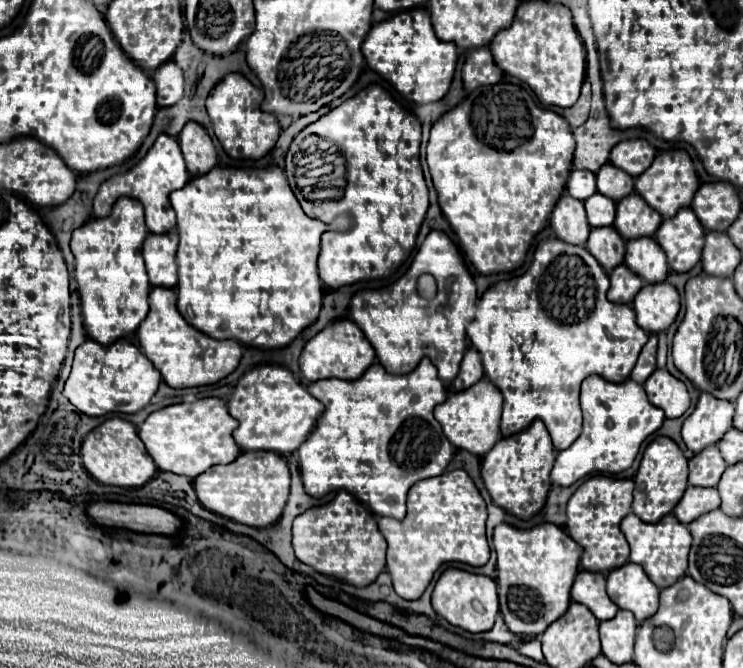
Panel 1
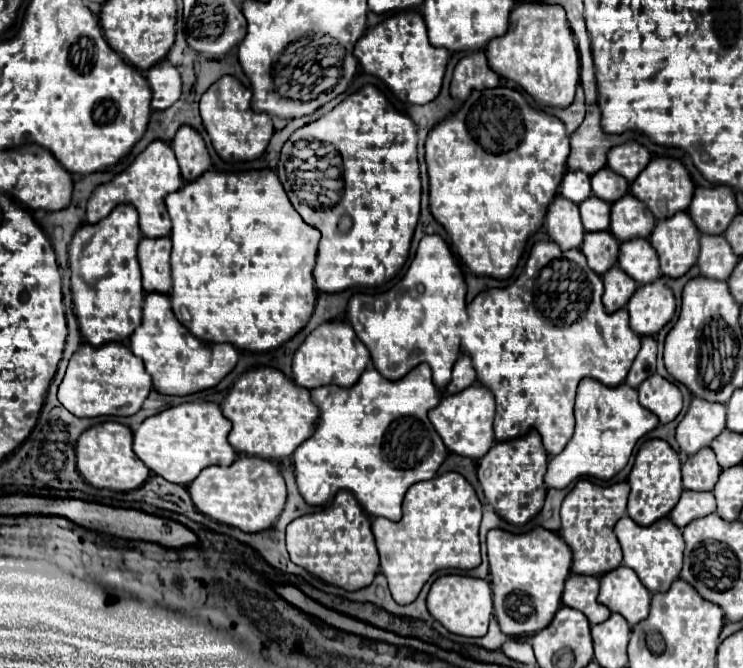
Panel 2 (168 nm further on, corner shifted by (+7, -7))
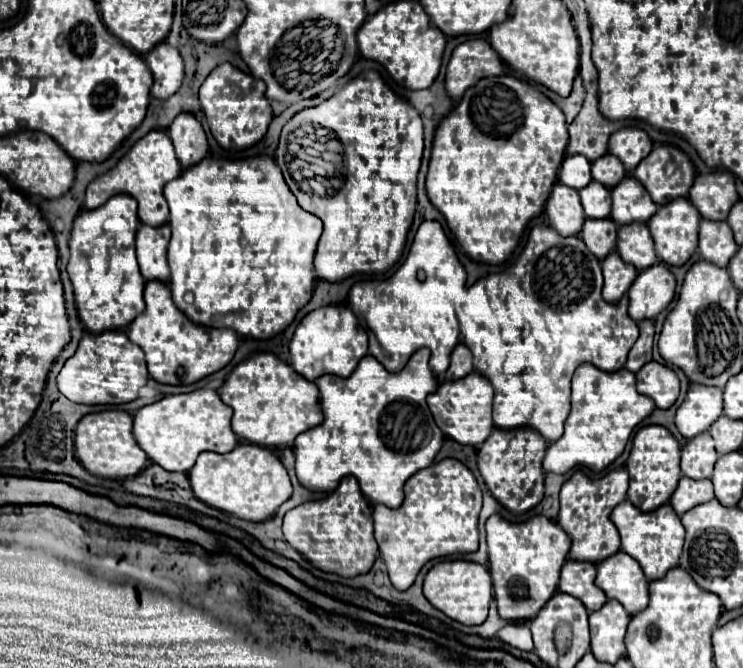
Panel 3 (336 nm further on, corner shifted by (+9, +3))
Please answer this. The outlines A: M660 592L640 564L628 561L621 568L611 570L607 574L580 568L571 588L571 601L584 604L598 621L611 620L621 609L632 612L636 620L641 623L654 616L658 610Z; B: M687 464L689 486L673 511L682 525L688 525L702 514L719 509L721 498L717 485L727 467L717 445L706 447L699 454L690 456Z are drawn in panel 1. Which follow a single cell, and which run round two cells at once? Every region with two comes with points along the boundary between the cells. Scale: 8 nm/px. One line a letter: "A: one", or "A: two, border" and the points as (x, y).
A: two, border (606, 574), (607, 596), (619, 608)
B: two, border (689, 485), (703, 486), (716, 487)

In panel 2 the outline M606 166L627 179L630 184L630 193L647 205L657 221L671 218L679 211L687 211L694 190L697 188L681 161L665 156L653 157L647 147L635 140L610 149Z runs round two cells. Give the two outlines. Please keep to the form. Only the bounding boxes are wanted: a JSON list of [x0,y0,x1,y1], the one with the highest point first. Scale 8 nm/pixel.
[[606,140,653,184],[630,156,696,221]]

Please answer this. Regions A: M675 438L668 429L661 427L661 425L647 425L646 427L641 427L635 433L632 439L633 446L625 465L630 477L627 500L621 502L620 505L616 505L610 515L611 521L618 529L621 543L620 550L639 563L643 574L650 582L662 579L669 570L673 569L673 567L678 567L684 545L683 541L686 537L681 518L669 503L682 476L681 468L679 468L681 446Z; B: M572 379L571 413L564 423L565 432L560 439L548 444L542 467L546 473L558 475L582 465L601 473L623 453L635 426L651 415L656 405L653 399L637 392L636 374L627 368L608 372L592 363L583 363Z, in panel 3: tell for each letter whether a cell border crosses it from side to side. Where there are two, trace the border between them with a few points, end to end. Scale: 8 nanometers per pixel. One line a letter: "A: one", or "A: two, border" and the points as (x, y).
A: two, border (627, 500), (643, 511), (649, 511), (661, 504), (668, 503)
B: one

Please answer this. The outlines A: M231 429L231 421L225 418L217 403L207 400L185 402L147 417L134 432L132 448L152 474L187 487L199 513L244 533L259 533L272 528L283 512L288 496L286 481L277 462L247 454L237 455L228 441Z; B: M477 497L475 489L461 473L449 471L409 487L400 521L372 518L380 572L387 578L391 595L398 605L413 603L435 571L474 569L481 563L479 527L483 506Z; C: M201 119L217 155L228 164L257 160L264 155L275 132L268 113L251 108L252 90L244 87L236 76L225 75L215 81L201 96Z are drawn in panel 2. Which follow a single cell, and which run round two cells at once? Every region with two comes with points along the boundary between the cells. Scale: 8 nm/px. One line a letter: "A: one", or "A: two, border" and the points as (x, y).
A: two, border (237, 455), (230, 464), (211, 464), (206, 466), (187, 487)
B: one
C: one

